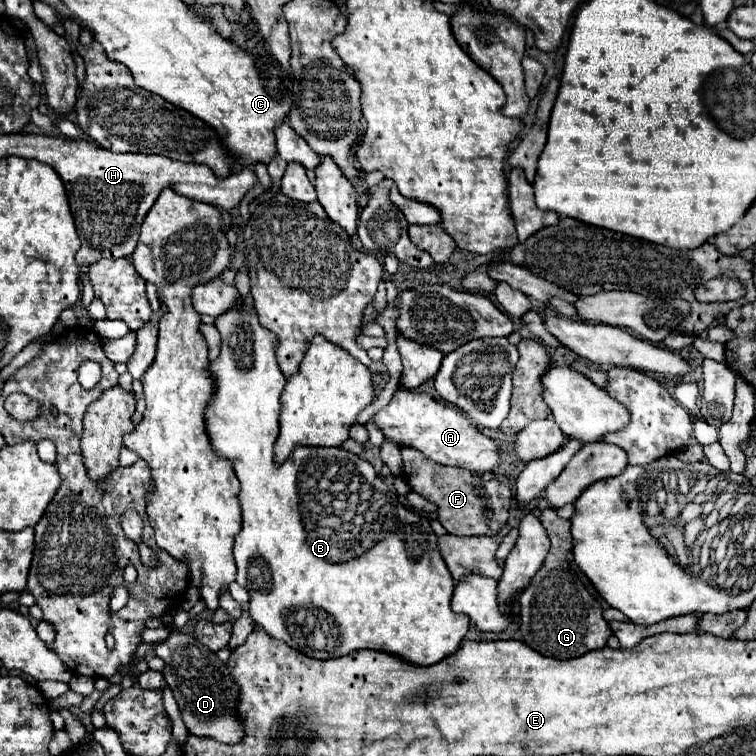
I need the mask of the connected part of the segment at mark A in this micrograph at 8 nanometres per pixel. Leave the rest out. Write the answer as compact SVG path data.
M397 388L393 400L373 416L373 422L395 444L417 448L429 460L441 462L445 466L457 466L483 474L495 470L501 462L499 444L493 438L485 436L459 408L441 404L419 390Z

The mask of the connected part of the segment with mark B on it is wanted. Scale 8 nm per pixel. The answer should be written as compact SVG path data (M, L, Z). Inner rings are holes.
M241 296L239 304L229 308L225 314L217 316L215 328L221 334L221 354L217 356L217 360L209 362L209 366L207 366L211 378L215 380L215 392L213 392L211 402L205 408L205 428L207 428L207 436L211 438L213 452L219 458L227 458L227 460L231 456L233 472L235 472L237 480L241 482L239 502L243 508L243 528L234 538L233 556L237 562L237 582L249 590L251 618L269 636L283 640L291 648L299 650L301 654L319 658L319 660L339 658L339 656L345 656L359 648L371 648L371 650L395 654L413 666L431 666L431 664L447 658L449 654L457 652L459 644L463 642L463 638L469 630L469 618L465 614L455 614L453 610L449 610L455 580L451 578L451 574L437 550L437 536L433 534L429 520L421 518L419 514L401 506L397 502L397 494L375 474L373 466L343 448L295 448L291 458L287 458L287 462L277 466L274 461L274 444L279 434L277 428L279 427L279 412L281 412L281 392L286 384L286 378L281 374L277 356L275 356L279 338L259 324L251 296Z

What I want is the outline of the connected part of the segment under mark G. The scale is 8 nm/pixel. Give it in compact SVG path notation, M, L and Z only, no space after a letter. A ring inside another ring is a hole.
M553 508L543 510L539 520L549 536L551 550L541 570L519 598L519 630L523 634L523 642L535 652L557 660L579 658L591 650L605 648L613 632L603 620L599 602L577 580L567 560L571 554L571 522L559 518Z

